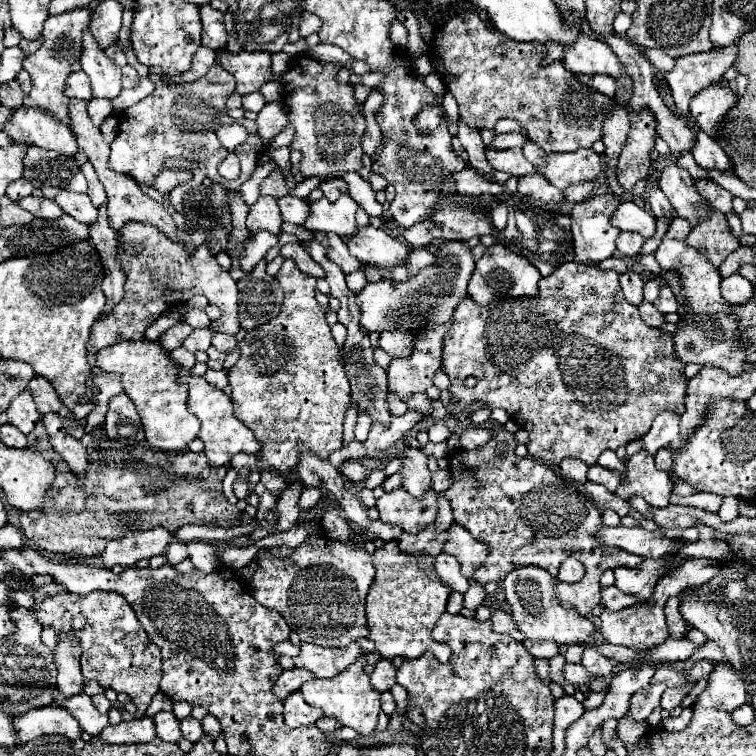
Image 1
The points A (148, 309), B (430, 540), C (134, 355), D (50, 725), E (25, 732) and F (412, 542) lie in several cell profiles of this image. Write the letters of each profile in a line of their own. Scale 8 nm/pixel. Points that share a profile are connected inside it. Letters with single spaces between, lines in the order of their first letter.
A
B F
C
D E

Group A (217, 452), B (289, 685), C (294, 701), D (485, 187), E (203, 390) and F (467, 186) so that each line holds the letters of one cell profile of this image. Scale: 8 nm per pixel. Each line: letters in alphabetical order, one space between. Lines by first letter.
A E
B
C
D F

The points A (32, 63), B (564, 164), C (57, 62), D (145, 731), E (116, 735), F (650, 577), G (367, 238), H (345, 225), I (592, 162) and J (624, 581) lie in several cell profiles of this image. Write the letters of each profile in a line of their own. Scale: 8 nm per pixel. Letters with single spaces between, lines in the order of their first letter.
A C
B I
D E
F J
G
H

